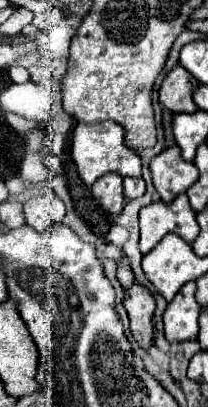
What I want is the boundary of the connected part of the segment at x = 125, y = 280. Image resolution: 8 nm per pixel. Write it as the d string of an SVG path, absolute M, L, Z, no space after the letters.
M123 257L123 261L119 263L119 267L117 267L117 279L119 279L119 283L123 285L123 289L127 289L129 287L129 281L133 281L133 275L131 275L131 265L129 265L129 261Z

